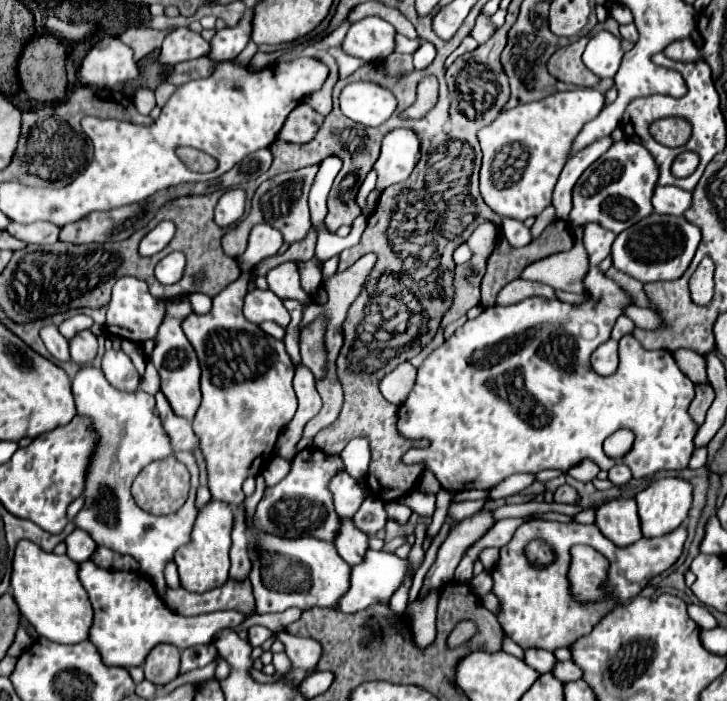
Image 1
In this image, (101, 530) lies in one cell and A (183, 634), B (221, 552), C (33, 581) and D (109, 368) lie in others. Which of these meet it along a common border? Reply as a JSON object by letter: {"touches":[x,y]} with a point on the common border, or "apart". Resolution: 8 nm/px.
{"A":{"touches":[151,584]},"B":{"touches":[190,536]},"C":"apart","D":{"touches":[113,386]}}

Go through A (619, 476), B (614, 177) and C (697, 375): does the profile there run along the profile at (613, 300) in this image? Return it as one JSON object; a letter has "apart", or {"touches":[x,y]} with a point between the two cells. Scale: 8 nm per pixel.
{"A":{"touches":[623,464]},"B":{"touches":[601,226]},"C":{"touches":[681,371]}}

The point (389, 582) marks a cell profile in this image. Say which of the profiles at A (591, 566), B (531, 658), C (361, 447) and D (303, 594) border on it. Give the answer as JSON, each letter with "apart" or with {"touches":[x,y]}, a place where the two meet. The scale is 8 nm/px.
{"A":"apart","B":"apart","C":"apart","D":{"touches":[347,589]}}

